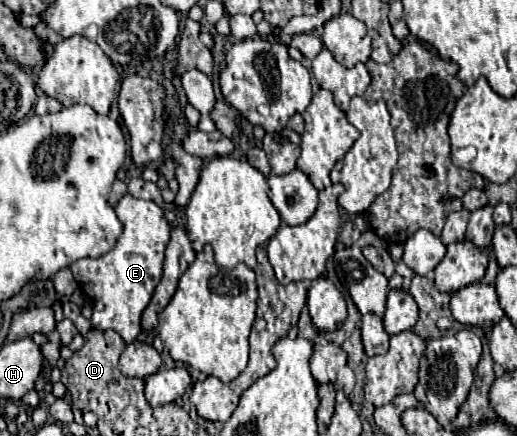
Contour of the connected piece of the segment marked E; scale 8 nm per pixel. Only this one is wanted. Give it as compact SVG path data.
M128 193L120 199L114 211L124 225L124 233L112 251L98 257L102 261L102 267L82 271L76 261L70 265L70 269L88 299L92 299L92 327L112 329L124 339L124 343L132 343L140 333L142 311L152 299L152 293L162 277L164 249L170 241L170 225L164 217L164 211L154 201L134 199Z

